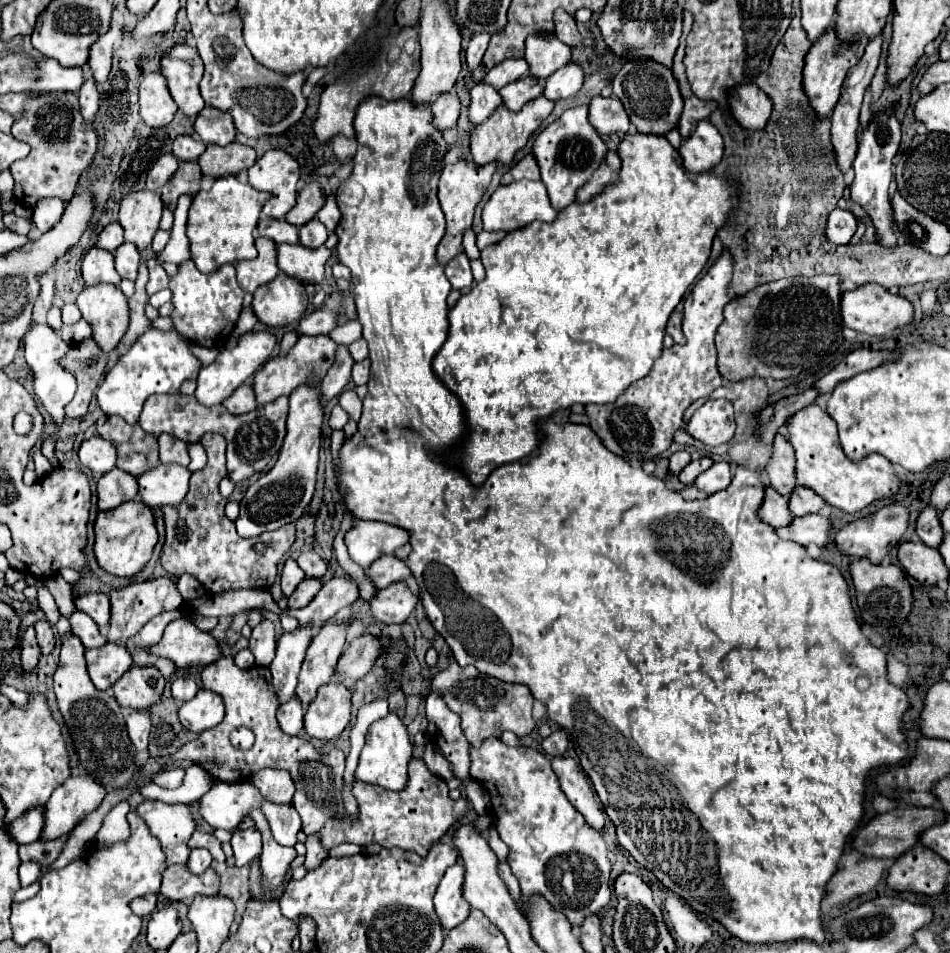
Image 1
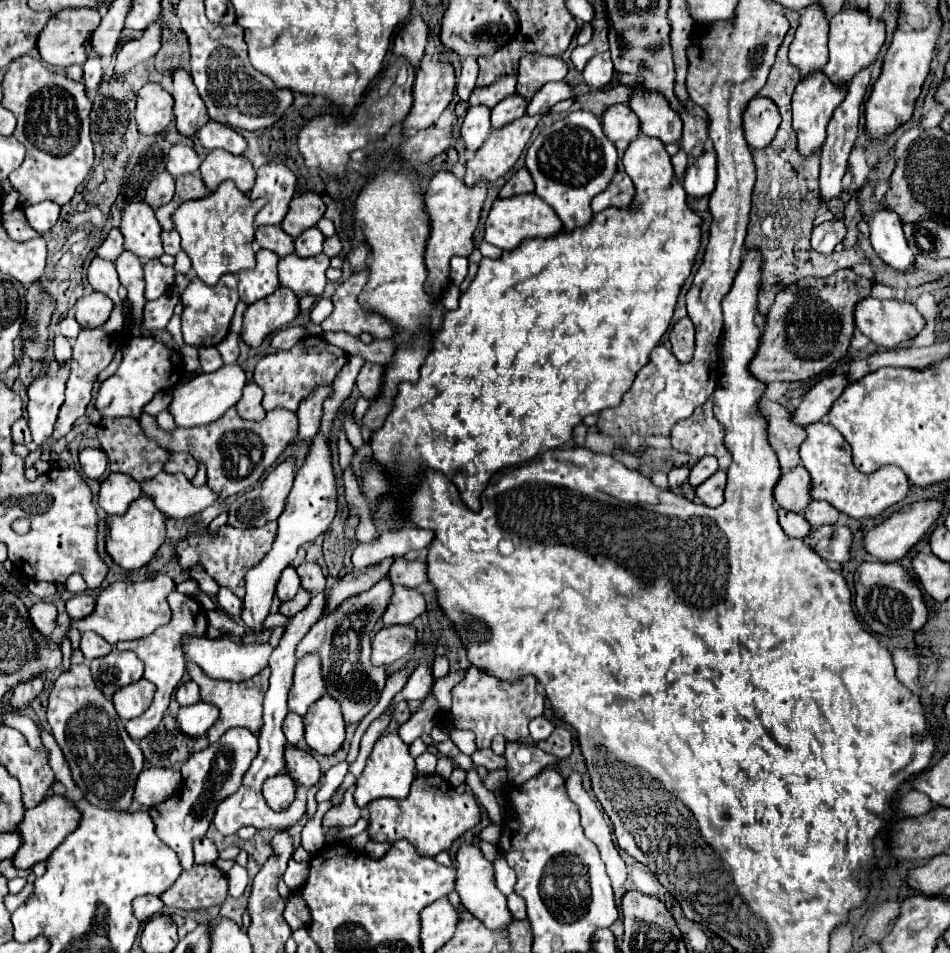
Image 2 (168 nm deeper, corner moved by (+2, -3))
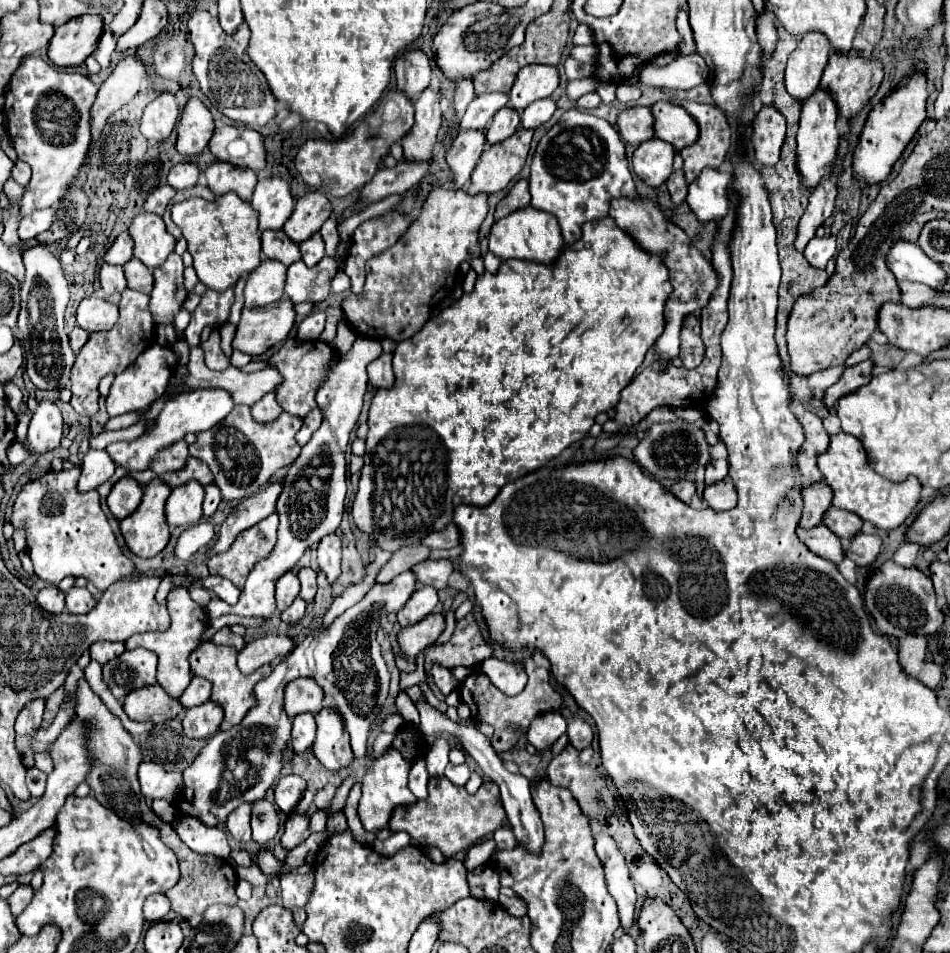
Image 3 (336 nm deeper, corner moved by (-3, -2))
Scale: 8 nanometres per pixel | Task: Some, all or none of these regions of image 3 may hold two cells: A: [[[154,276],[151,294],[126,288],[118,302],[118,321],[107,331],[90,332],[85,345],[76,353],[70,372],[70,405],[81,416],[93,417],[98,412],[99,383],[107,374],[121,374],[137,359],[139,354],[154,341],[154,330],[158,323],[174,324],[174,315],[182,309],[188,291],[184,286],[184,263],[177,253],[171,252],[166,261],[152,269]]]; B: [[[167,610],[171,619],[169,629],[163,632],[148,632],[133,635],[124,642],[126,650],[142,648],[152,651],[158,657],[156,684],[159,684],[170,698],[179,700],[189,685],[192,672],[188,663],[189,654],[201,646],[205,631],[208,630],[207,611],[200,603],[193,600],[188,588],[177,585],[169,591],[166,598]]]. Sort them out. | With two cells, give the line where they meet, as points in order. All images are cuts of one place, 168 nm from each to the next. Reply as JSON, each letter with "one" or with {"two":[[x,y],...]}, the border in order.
{"A":{"two":[[150,294],[148,309],[156,323]]},"B":"one"}

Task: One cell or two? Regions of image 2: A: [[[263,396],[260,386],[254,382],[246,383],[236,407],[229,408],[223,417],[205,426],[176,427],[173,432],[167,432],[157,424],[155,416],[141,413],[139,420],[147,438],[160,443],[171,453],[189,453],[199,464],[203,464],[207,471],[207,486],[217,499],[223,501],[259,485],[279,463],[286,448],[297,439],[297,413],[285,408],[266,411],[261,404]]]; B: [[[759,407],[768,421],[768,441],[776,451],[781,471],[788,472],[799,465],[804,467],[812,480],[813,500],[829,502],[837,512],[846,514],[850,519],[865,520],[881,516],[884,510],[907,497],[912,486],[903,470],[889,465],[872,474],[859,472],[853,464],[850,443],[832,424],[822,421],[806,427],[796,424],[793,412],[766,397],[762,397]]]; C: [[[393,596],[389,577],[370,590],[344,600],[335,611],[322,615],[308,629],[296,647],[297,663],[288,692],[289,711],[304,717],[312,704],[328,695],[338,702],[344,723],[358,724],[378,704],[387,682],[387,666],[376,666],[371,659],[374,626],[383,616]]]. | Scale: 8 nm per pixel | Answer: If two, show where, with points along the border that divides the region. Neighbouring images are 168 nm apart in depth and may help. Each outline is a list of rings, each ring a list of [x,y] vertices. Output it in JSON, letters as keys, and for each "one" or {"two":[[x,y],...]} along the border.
{"A":{"two":[[236,407],[237,413],[243,419],[259,420],[267,411]]},"B":{"two":[[805,427],[806,437],[798,451],[801,464]]},"C":{"two":[[297,661],[308,653],[314,653],[318,657],[326,694]]}}

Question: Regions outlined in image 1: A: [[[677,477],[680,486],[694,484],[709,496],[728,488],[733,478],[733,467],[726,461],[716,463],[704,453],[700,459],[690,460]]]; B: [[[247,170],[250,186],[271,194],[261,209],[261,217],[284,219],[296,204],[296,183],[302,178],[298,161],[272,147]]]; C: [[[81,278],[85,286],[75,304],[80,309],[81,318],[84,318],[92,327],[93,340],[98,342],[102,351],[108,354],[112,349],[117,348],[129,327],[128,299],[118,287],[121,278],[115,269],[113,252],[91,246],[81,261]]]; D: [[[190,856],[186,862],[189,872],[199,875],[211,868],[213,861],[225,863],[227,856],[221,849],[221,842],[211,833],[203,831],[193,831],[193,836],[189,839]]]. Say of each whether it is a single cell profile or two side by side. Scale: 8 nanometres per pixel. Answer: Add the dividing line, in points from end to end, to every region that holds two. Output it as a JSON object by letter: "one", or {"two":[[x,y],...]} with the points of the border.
{"A":{"two":[[715,462],[703,471],[693,483]]},"B":"one","C":{"two":[[85,286],[102,282],[117,286]]},"D":{"two":[[190,850],[195,847],[203,847],[211,854],[213,860]]}}

